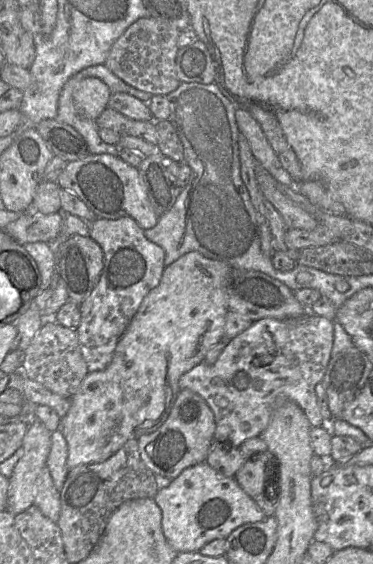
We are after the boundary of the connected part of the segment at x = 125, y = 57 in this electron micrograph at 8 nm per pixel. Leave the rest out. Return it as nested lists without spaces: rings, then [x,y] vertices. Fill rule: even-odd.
[[[145,16],[132,23],[112,45],[104,65],[126,84],[151,95],[167,95],[181,83],[176,74],[180,31],[166,22]]]

